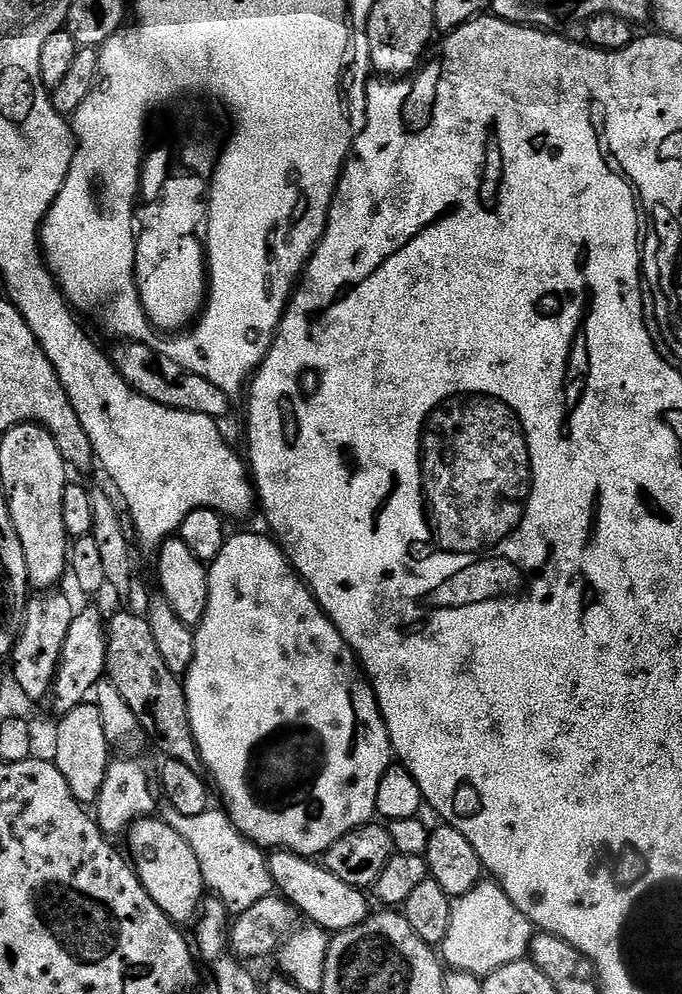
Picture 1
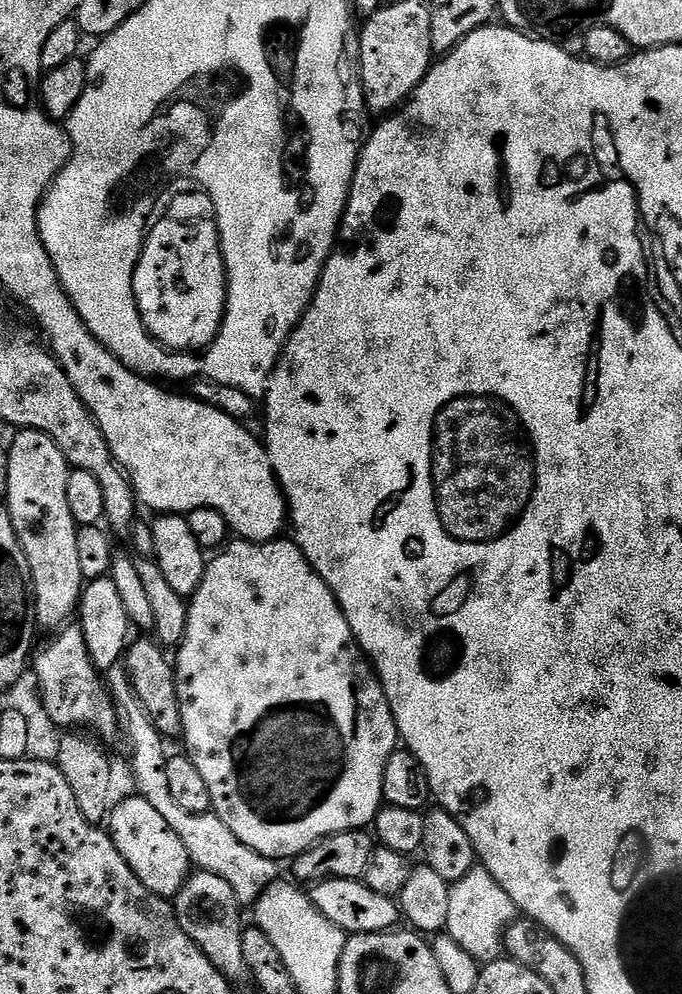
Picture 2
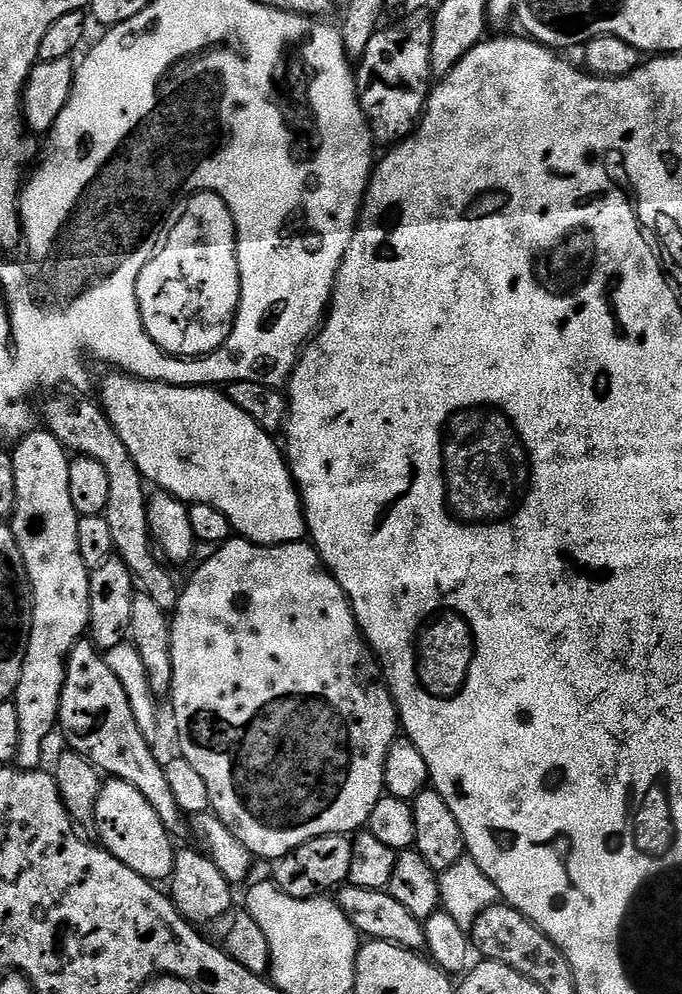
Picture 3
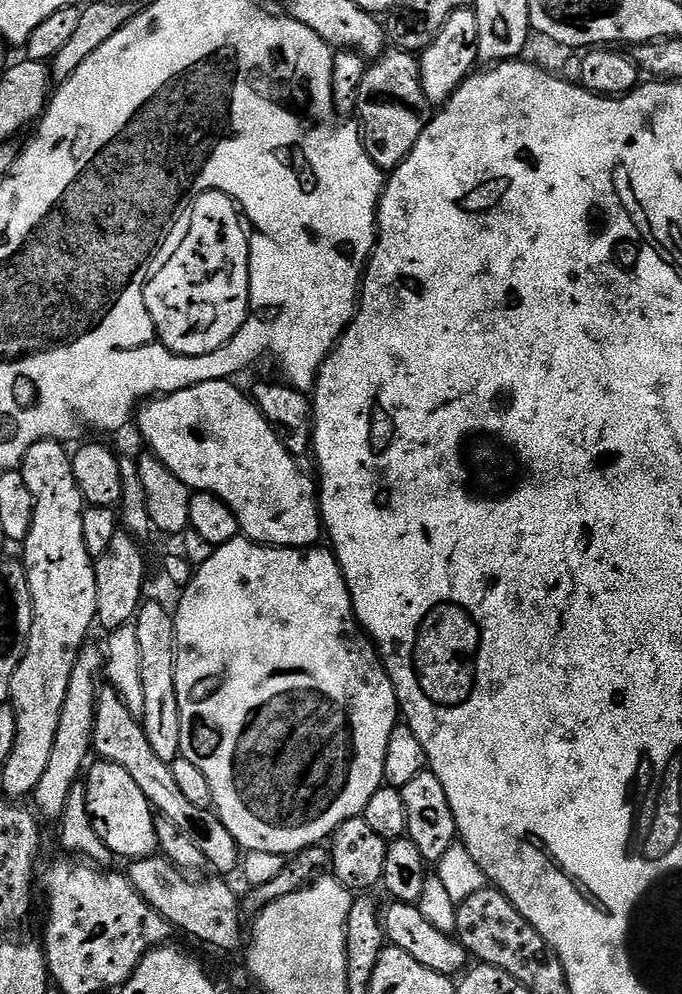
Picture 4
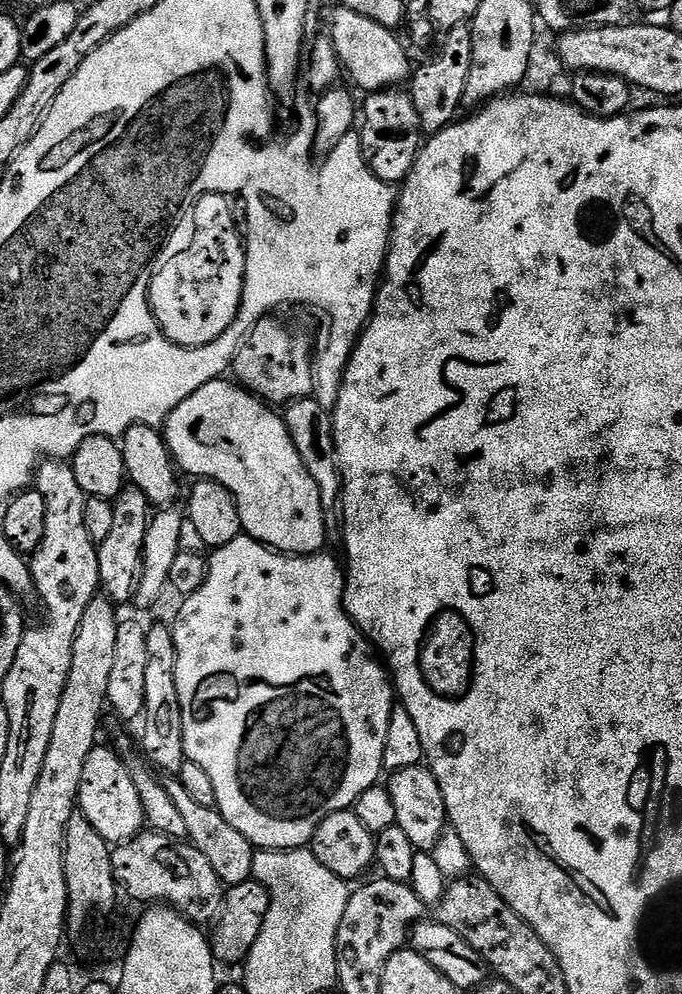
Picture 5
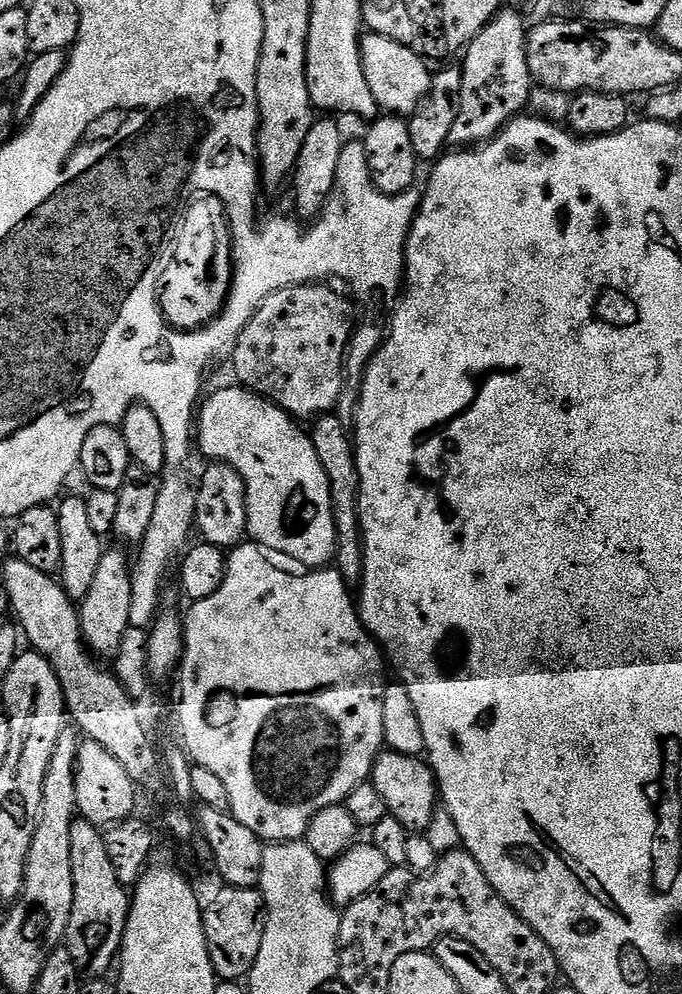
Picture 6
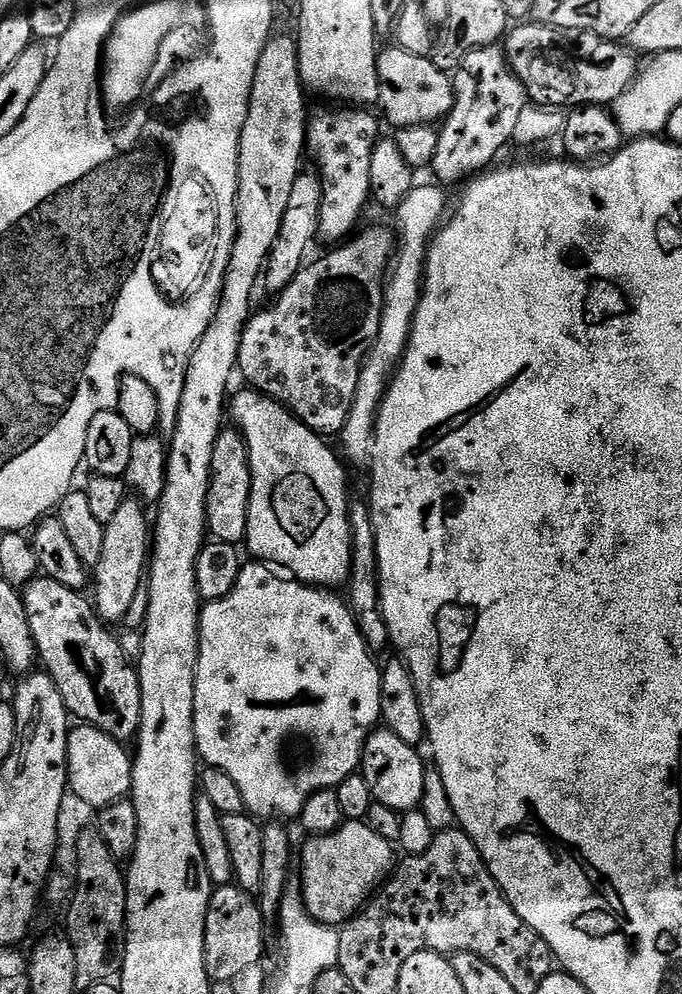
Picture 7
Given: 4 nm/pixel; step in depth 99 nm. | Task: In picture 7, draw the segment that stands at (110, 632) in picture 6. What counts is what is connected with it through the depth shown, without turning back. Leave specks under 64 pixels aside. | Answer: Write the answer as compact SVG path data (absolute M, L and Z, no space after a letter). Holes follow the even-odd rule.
M135 499L125 500L104 530L102 558L98 558L94 566L94 607L101 620L109 626L123 621L134 602L134 594L138 594L146 580L146 569L150 564L150 520L144 517L143 510Z

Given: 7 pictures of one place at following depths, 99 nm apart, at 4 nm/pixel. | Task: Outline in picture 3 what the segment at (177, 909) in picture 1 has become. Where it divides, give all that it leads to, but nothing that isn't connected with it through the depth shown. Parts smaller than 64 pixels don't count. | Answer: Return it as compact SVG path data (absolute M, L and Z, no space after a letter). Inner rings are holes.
M108 778L101 783L96 803L96 832L105 850L114 854L118 862L130 866L134 874L153 882L167 881L171 877L178 851L177 845L172 845L174 837L162 826L162 818L154 814L154 806L150 806L130 782Z

